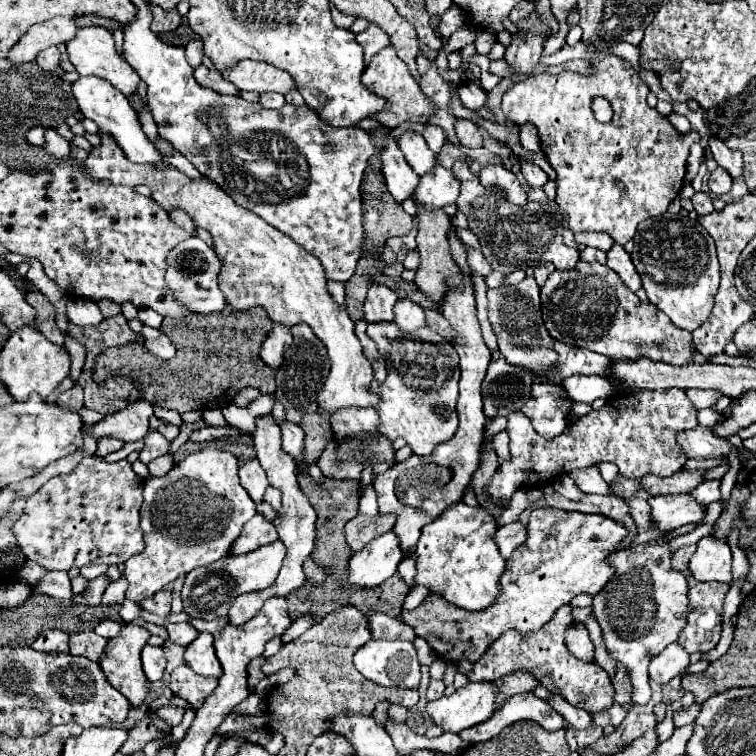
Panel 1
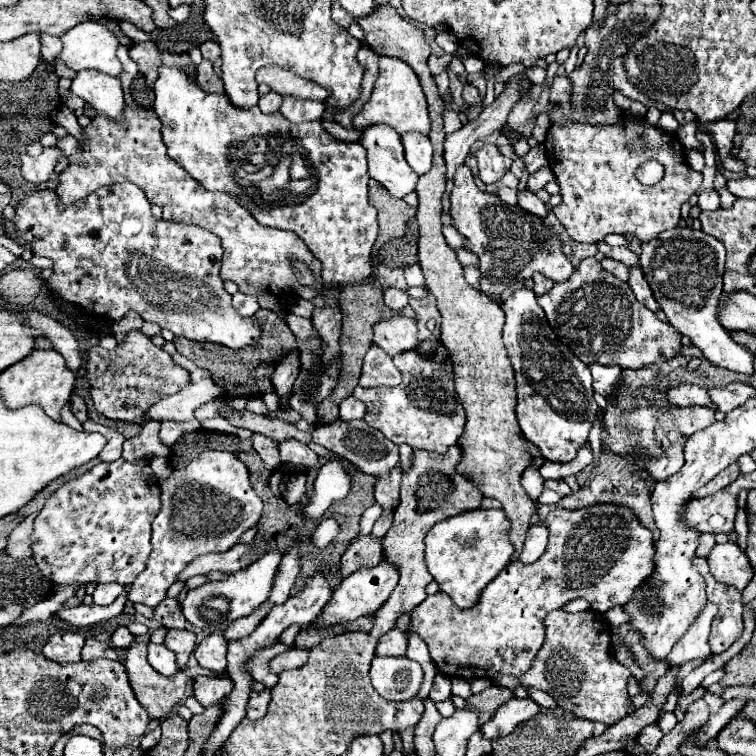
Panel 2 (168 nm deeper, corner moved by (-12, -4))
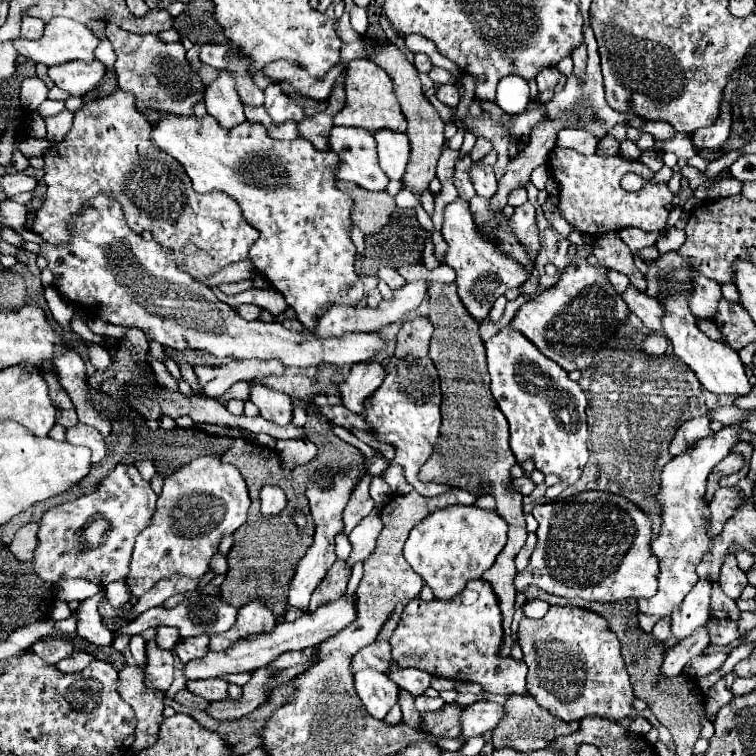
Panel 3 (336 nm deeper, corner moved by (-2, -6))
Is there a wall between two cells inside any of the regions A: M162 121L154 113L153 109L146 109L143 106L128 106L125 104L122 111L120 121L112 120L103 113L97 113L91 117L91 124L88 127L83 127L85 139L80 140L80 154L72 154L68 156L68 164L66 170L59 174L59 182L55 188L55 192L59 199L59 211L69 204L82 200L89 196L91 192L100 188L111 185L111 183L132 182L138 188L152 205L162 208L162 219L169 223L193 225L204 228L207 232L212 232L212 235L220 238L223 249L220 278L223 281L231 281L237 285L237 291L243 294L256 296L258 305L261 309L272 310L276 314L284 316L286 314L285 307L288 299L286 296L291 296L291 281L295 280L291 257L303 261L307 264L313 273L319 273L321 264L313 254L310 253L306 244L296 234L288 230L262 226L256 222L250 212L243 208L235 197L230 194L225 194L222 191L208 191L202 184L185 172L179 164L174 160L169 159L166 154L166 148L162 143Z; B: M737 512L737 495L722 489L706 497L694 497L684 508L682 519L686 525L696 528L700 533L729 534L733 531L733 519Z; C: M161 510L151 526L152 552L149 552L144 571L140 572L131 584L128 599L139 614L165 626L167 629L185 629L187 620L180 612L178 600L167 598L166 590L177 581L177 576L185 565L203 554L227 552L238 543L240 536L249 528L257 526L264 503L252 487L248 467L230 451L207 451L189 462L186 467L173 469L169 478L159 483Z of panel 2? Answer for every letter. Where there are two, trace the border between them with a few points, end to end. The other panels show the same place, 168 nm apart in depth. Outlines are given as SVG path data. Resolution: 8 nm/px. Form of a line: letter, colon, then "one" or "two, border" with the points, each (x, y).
A: one
B: one
C: two, border (165, 597), (154, 606), (145, 605), (141, 602), (133, 602), (131, 604)

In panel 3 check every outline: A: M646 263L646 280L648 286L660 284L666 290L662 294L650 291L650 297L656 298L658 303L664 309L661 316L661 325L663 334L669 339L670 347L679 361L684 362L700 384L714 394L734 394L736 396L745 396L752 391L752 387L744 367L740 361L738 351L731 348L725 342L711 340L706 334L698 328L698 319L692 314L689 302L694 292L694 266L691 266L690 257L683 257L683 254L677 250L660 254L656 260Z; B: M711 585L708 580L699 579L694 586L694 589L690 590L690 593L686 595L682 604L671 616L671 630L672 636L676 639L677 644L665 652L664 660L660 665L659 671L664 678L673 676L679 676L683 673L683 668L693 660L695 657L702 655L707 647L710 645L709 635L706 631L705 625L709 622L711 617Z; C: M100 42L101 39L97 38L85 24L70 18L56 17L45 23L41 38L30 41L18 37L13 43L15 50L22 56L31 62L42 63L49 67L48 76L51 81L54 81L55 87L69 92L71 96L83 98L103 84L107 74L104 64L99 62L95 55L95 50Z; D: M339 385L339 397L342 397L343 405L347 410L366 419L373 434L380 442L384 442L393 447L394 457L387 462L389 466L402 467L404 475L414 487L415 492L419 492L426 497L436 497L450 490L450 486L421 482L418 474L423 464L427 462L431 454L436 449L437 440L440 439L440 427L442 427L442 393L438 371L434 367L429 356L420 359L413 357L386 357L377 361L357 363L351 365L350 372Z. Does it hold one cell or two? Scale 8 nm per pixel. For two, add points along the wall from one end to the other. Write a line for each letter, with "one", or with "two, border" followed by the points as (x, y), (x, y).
A: one
B: two, border (704, 626), (702, 625), (691, 636), (677, 643)
C: two, border (96, 58), (91, 62), (73, 60), (49, 67)
D: two, border (380, 359), (384, 370), (383, 379), (363, 402), (363, 409), (360, 414)

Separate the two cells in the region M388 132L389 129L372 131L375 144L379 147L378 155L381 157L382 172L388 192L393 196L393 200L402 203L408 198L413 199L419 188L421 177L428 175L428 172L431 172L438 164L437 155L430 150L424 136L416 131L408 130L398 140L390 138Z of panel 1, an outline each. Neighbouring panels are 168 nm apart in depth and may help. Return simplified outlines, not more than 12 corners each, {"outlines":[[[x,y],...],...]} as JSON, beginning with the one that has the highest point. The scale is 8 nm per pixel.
{"outlines":[[[389,129],[372,131],[388,192],[402,203],[421,181]],[[408,130],[397,143],[420,177],[438,164],[422,134]]]}

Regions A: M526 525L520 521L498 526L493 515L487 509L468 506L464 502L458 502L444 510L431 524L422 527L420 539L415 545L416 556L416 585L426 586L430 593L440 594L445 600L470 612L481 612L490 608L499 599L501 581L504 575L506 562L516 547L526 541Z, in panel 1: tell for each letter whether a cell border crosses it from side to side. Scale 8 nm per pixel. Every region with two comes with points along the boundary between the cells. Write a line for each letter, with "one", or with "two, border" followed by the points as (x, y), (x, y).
A: two, border (499, 527), (495, 530), (493, 540), (499, 553), (506, 560)

